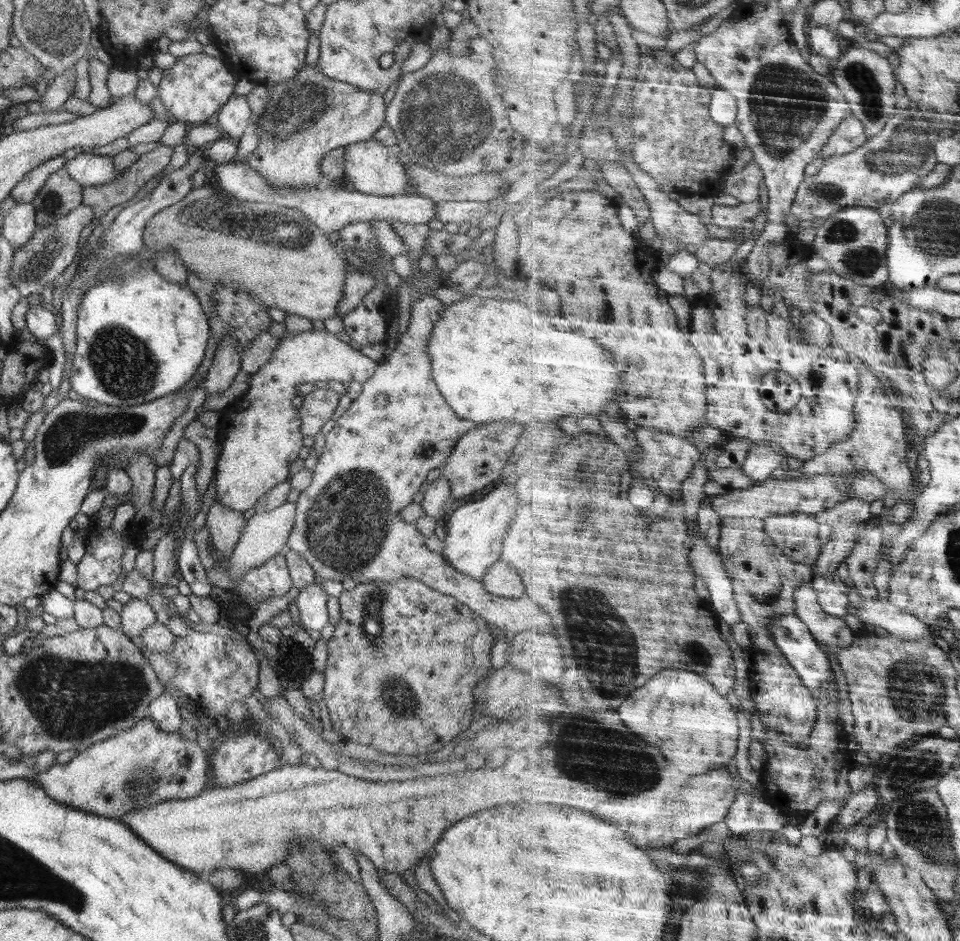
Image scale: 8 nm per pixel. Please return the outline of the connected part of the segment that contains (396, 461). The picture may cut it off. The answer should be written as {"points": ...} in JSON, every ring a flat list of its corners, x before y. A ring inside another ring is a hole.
{"points":[[426,294,424,297,413,302,409,311,409,322,403,326,403,330,398,336,398,344,396,344,396,348,392,350,390,356,377,364,374,375,372,375,368,381,363,383,363,390,358,395,358,398,352,401,349,409,340,416,340,418,335,422,332,430,325,435,326,446,324,446,324,450,322,450,322,454,319,455,317,464,313,468,314,473,312,474,312,481,304,491,300,491,298,500,295,503,296,514,294,518,294,526,290,532,290,536,288,536,286,549,298,551,298,554,302,555,302,557,310,563,310,566,312,566,314,570,314,574,320,575,324,581,334,580,335,582,342,582,346,580,346,578,352,578,354,583,357,584,365,584,366,582,374,581,395,583,396,580,400,580,402,577,410,577,426,584,432,590,457,598,458,602,465,604,470,610,478,613,478,615,480,615,486,622,497,626,497,632,511,635,522,631,532,632,532,630,542,630,542,632,556,634,556,632,554,632,554,621,552,621,552,615,548,614,548,612,544,612,544,608,540,606,540,602,538,602,538,606,532,606,532,602,526,598,526,595,518,598,504,598,502,596,489,594,484,590,481,582,477,582,476,580,473,580,474,578,470,578,470,576,466,576,466,574,454,570,454,567,446,562,444,556,431,551,425,544,426,538,422,533,420,533,420,531,418,531,418,529,416,529,415,523,407,523,401,518,400,511,413,502,412,498,414,494,420,490,420,485,426,480,428,472,435,468,443,468,446,461,449,459,450,454,454,451,458,440,462,438,464,434,467,434,469,432,468,430,474,430,476,426,479,426,479,423,461,419,456,415,456,413,454,413,454,410,452,410,450,405,446,403,446,399,442,397,442,393,440,393,438,386,435,384,434,378,431,376,433,365,429,354,427,354,427,343,430,343,435,322,439,321,441,313,444,310,445,304,440,302,438,298,435,298,434,295],[378,394,384,394,384,396,386,396,386,404,384,404,384,406,376,404,376,396,378,396]]}

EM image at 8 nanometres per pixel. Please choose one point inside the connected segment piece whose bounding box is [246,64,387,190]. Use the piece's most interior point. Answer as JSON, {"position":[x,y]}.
{"position":[306,116]}

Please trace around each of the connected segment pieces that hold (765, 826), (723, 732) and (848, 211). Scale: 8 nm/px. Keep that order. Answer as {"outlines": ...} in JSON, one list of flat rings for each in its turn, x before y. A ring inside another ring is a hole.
{"outlines":[[[740,794,725,823,737,836,756,831,782,832,786,824,786,818,782,814,772,806,768,797]],[[668,669,628,697,619,708,622,720,670,760,682,758,684,775,700,775,726,767,738,754,740,722,736,708,713,682,697,672]],[[862,205,840,207,834,216,818,222,813,232,813,253,824,258,832,266,832,272,877,288,890,280,889,226,886,226,880,209]]]}

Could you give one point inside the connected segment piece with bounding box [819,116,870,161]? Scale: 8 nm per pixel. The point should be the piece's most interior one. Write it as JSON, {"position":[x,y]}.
{"position":[851,135]}

